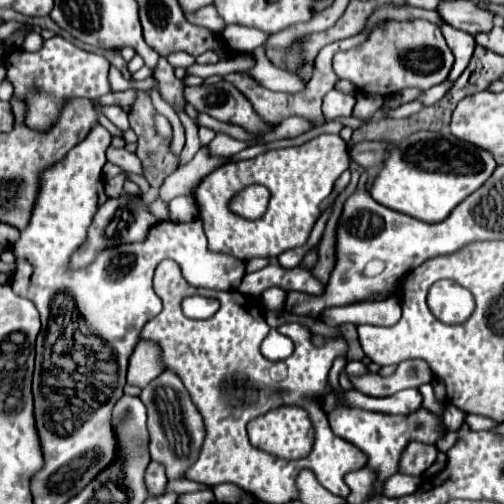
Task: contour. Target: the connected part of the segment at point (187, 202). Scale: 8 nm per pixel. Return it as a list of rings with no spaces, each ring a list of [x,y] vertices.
[[[176,197],[170,201],[170,219],[172,221],[194,221],[198,217],[196,201],[190,197]]]

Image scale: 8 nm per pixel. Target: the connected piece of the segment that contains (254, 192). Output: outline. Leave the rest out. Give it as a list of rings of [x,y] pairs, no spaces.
[[[250,185],[242,193],[238,193],[234,201],[230,201],[230,207],[240,217],[256,219],[256,217],[262,217],[262,213],[266,211],[268,199],[270,199],[270,191],[264,185]]]

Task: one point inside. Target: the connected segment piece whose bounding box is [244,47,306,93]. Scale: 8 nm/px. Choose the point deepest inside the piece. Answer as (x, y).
(274, 78)

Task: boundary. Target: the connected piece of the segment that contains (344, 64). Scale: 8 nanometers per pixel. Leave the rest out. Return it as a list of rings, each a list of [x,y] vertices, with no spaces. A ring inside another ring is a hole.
[[[424,19],[404,23],[386,21],[362,45],[334,55],[334,71],[340,79],[352,81],[356,89],[364,93],[380,93],[382,97],[390,97],[406,87],[426,91],[446,81],[452,63],[454,55],[450,53],[440,27]]]

